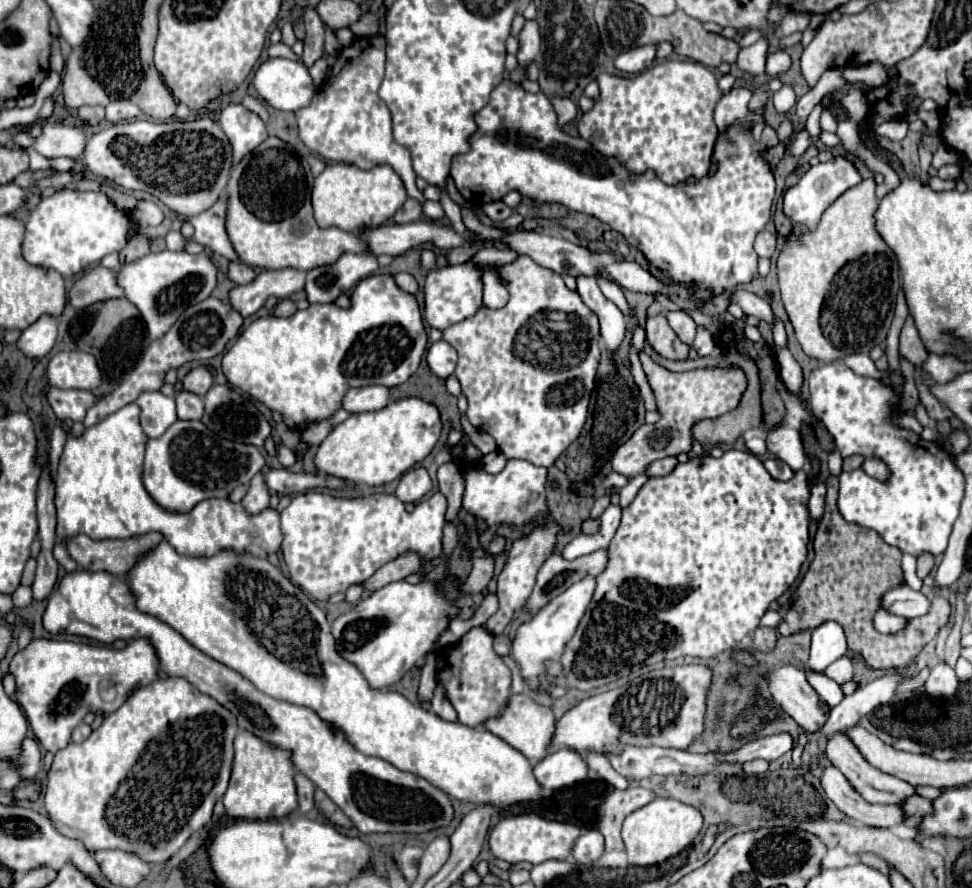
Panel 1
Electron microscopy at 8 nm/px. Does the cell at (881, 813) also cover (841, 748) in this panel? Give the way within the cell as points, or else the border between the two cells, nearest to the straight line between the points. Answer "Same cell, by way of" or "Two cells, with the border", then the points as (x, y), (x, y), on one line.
Two cells, with the border (827, 763), (839, 768), (844, 777), (851, 783), (851, 786), (867, 802), (871, 802), (871, 804), (901, 805)

